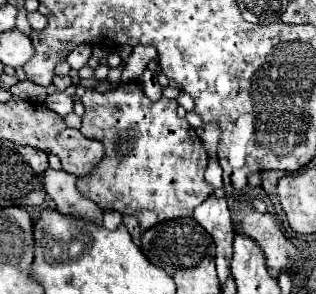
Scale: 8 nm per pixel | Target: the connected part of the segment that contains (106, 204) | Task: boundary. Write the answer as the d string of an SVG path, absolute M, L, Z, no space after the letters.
M130 81L106 93L86 91L82 97L82 103L86 107L86 113L82 117L80 133L86 135L88 139L100 141L104 145L104 157L92 169L90 177L76 179L76 187L86 199L92 199L100 209L132 215L138 219L140 229L148 231L156 223L178 219L178 217L190 217L192 211L212 195L214 189L204 179L208 155L202 147L200 137L190 127L190 123L176 115L176 107L178 107L176 101L166 97L158 101L150 101L144 95L142 85L136 81Z

